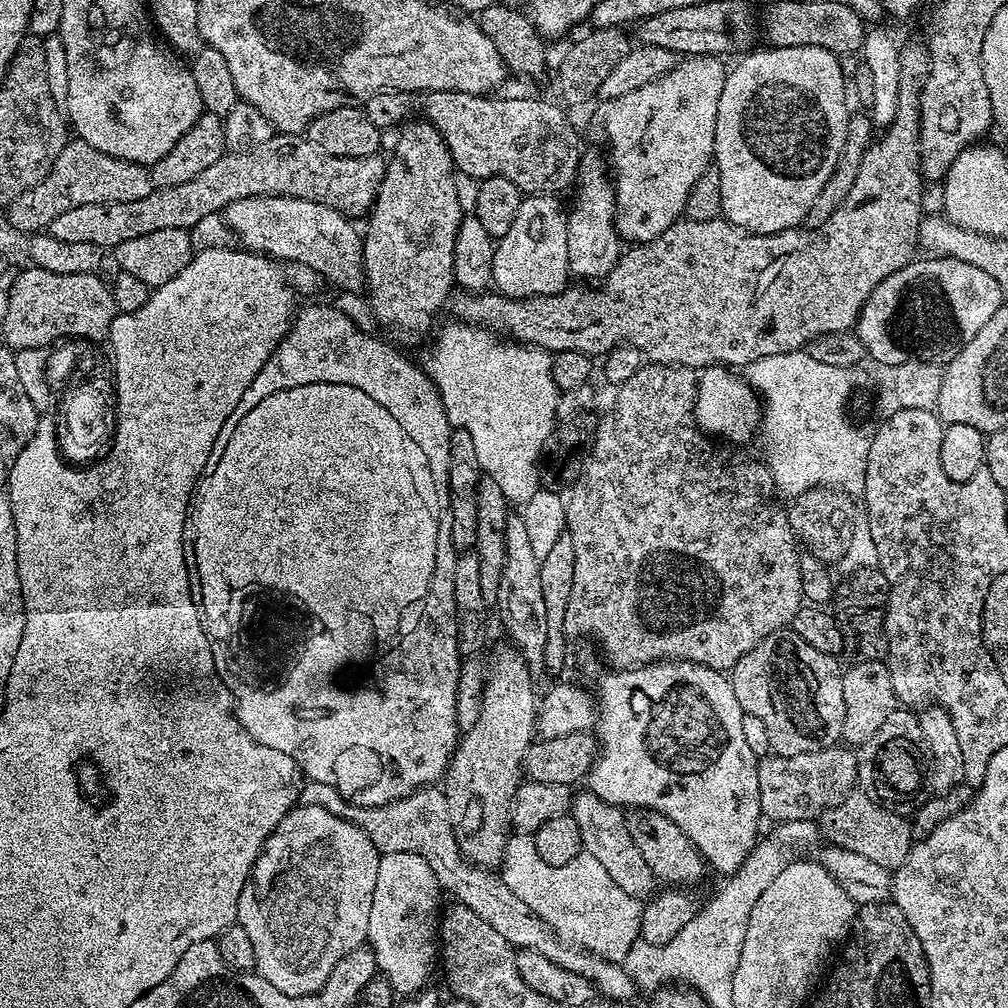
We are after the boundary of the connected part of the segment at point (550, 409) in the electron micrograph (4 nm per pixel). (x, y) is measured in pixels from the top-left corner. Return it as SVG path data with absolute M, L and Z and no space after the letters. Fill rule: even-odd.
M455 323L442 325L432 344L430 375L446 406L448 421L453 429L466 430L466 434L470 434L474 441L481 473L494 478L494 482L502 486L502 494L506 494L511 503L522 506L534 498L536 492L541 491L538 458L542 442L546 442L550 430L558 422L556 407L561 391L552 377L553 353L537 348L535 344L498 338L497 333L474 324Z

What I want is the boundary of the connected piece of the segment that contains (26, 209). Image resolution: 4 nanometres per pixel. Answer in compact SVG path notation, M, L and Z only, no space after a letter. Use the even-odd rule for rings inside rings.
M72 138L62 154L58 154L54 166L50 166L50 174L46 174L38 186L26 190L26 194L18 194L14 202L7 204L6 213L9 222L19 232L35 234L45 231L48 224L58 218L58 214L66 214L66 210L74 210L74 206L138 202L138 198L146 198L146 194L152 191L154 185L145 165L119 160L102 150L94 150L94 146L85 140Z

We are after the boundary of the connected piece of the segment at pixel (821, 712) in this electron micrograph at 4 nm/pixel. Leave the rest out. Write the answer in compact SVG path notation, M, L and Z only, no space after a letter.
M791 630L771 632L762 638L730 669L730 679L734 698L738 698L740 707L750 716L760 716L766 722L768 747L773 753L788 756L802 754L835 745L843 735L845 720L845 703L842 702L841 675L842 666L833 653L810 646Z

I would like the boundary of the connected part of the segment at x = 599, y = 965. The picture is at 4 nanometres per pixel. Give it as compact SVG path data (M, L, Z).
M443 787L417 788L393 804L368 806L365 809L358 816L358 823L380 853L418 854L418 858L422 858L426 866L434 870L436 881L447 895L449 892L452 898L465 904L467 908L474 910L474 914L494 926L494 930L498 930L498 934L502 934L513 948L534 948L546 954L546 958L558 962L566 970L594 982L601 997L627 1002L632 995L637 995L635 982L619 963L604 960L601 956L595 956L592 952L561 940L549 924L542 922L542 918L538 918L538 914L534 914L534 910L530 910L530 906L526 906L526 902L518 898L518 894L514 894L511 883L504 881L503 884L498 877L492 876L496 874L473 864L460 853L460 844L456 841L456 831L450 822L450 810L446 806Z

